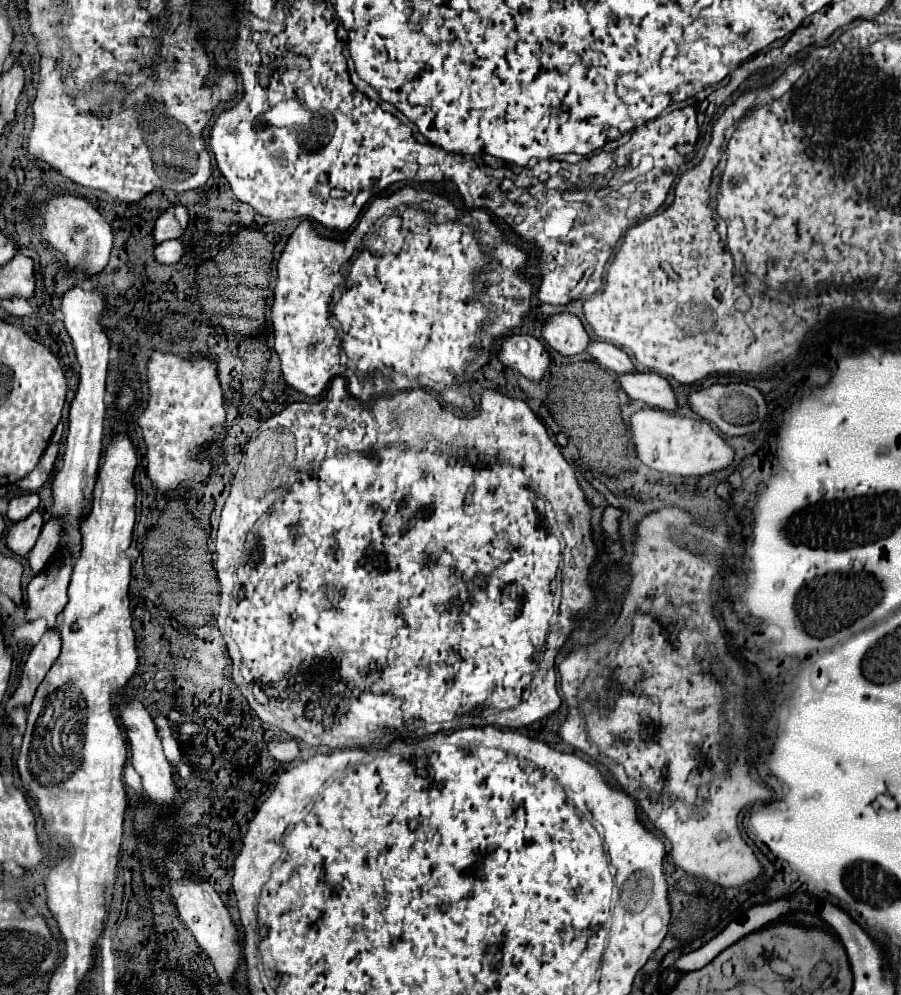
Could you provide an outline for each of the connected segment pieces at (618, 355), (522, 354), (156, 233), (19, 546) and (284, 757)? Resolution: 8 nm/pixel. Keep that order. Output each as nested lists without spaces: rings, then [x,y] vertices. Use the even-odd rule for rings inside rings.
[[[601,340],[589,342],[585,354],[591,360],[597,360],[601,366],[605,366],[607,370],[613,370],[613,372],[633,372],[635,370],[631,358],[623,350],[611,346],[607,342],[601,342]]]
[[[511,334],[501,338],[497,360],[529,380],[541,380],[551,358],[547,348],[533,336]]]
[[[171,206],[155,222],[155,228],[153,228],[153,240],[155,240],[155,244],[179,238],[183,234],[183,230],[187,228],[187,224],[189,224],[187,208],[185,206]]]
[[[31,512],[27,518],[23,518],[21,522],[11,524],[11,528],[5,534],[5,544],[11,552],[19,554],[19,556],[27,556],[29,550],[35,546],[37,536],[41,532],[43,526],[43,516],[41,512]]]
[[[271,740],[267,744],[267,750],[275,760],[281,762],[291,762],[299,756],[299,746],[295,740]]]

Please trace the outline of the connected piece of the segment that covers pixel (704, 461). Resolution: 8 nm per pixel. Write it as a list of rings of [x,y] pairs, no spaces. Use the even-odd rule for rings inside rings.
[[[643,408],[629,416],[635,456],[649,468],[675,476],[705,476],[727,468],[733,462],[733,448],[705,422],[675,412]]]

